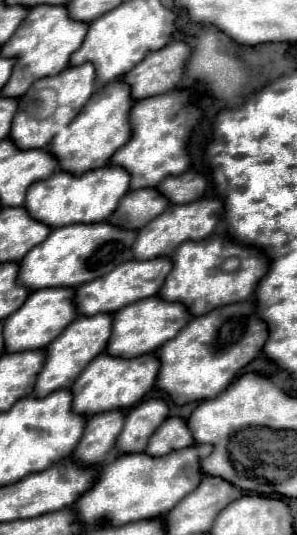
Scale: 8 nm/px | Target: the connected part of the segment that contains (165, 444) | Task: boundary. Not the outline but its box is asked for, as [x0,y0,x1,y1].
[145,417,193,457]

